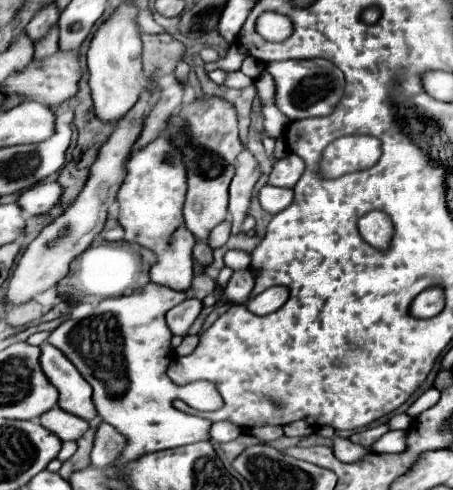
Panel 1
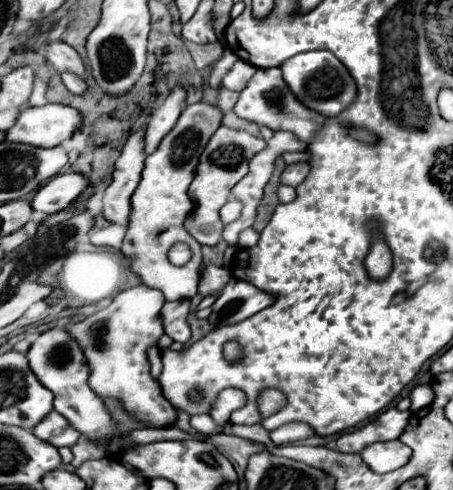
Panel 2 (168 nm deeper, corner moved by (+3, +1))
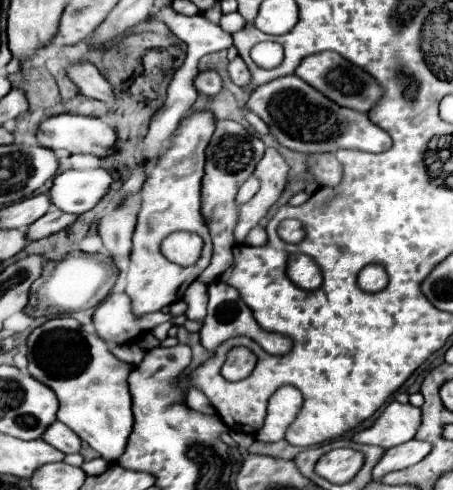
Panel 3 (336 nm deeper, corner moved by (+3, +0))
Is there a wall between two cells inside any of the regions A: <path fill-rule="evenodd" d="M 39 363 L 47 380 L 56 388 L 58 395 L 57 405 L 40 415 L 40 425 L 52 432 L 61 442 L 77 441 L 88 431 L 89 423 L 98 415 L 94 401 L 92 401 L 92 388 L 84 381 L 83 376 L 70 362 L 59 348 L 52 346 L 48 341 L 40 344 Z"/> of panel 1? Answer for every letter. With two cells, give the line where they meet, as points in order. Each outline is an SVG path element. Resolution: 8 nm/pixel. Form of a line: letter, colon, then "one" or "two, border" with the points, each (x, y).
A: two, border (57, 404), (61, 409), (81, 417), (88, 423)

